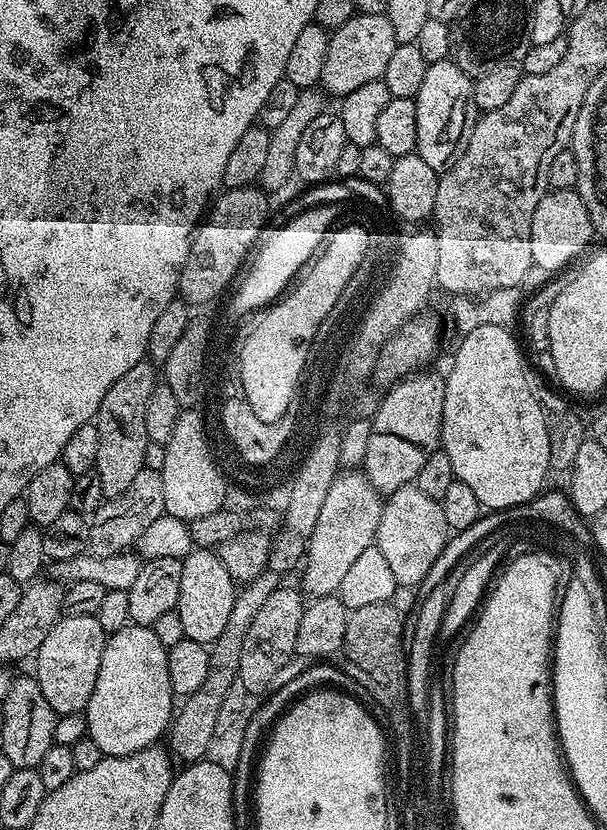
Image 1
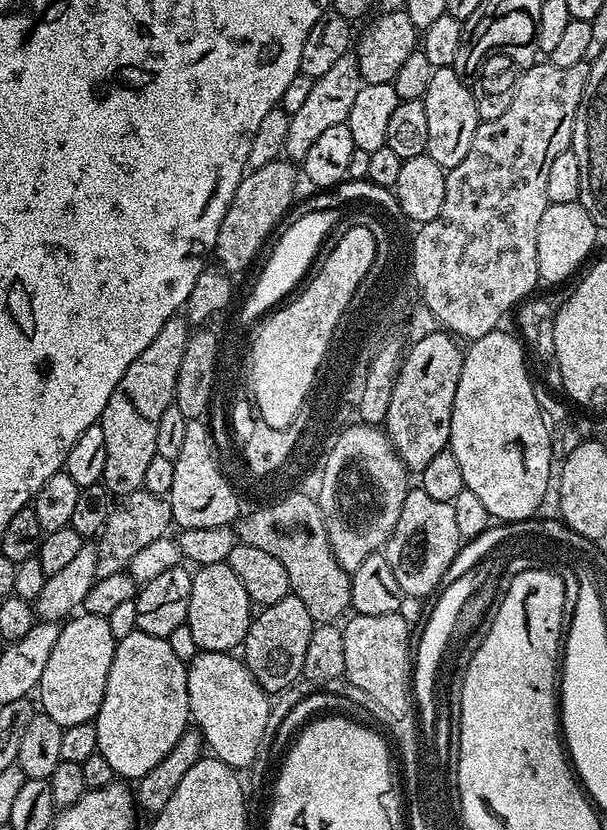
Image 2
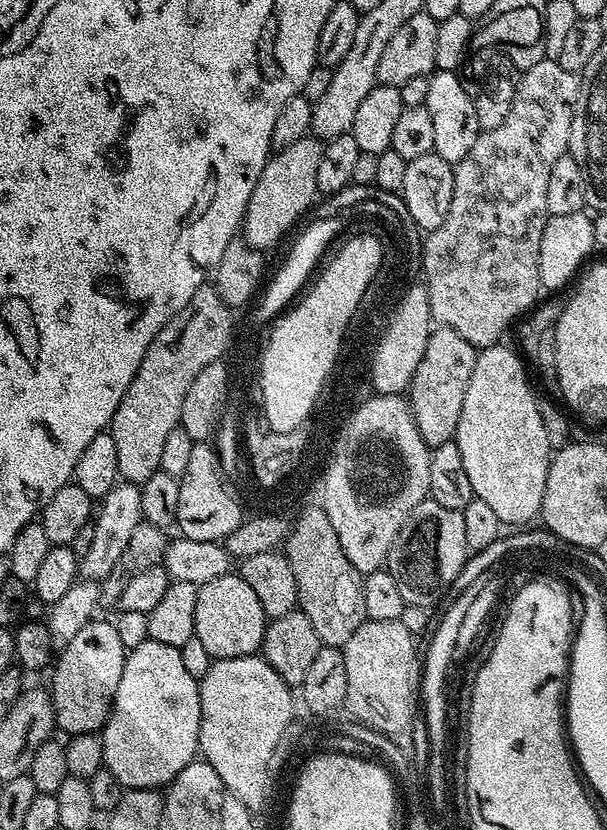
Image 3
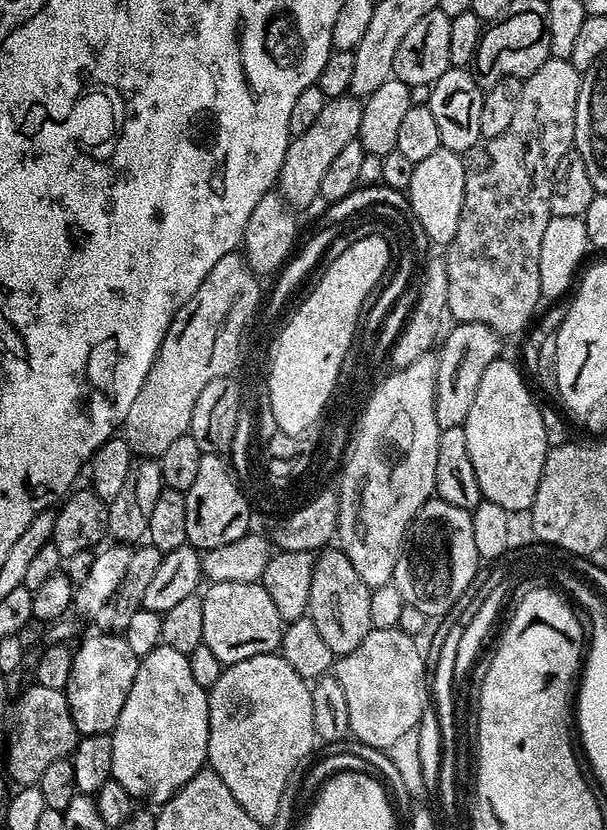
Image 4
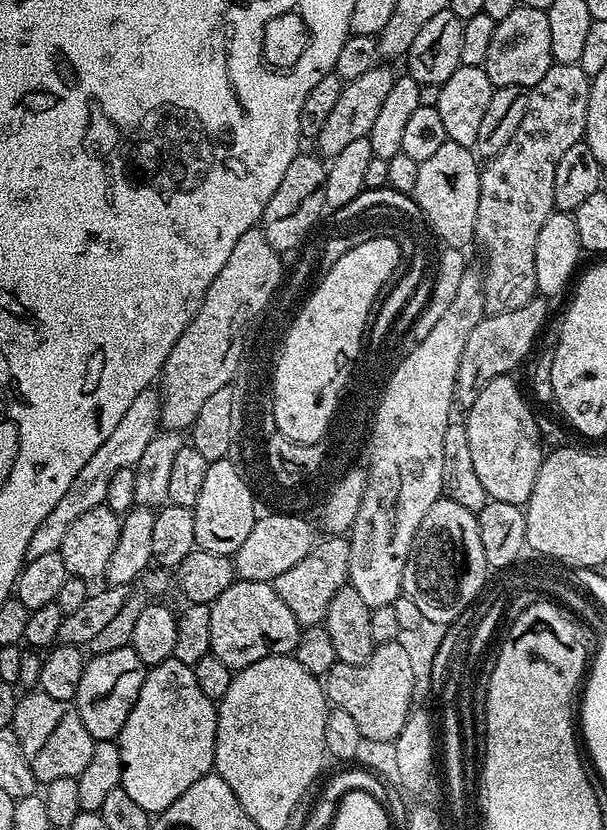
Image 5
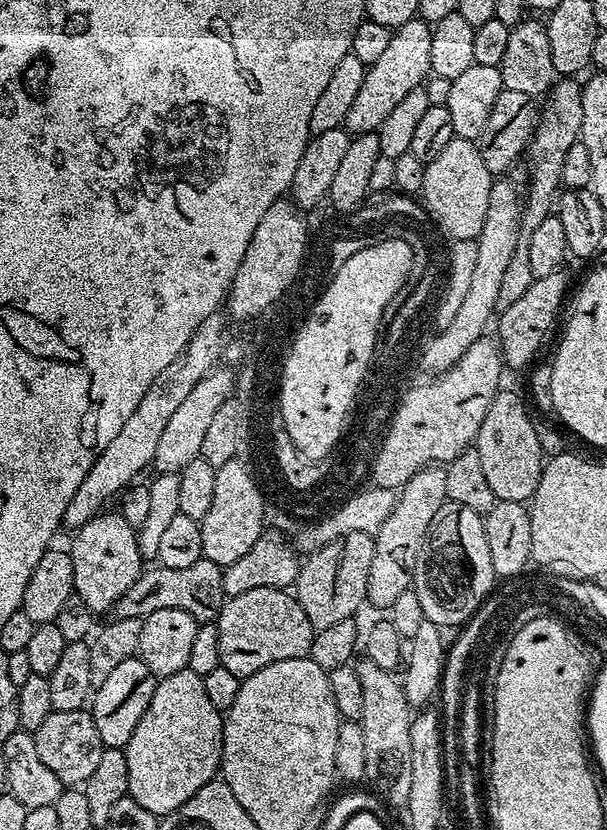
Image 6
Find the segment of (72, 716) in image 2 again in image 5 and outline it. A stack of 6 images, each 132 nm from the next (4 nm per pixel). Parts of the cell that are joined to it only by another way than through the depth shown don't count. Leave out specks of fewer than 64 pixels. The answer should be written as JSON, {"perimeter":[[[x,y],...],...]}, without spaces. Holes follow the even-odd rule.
{"perimeter":[[[131,646],[95,653],[85,663],[74,703],[93,740],[119,737],[122,726],[126,726],[126,718],[130,718],[130,710],[134,710],[134,702],[138,702],[138,690],[142,690],[145,671],[146,665]]]}

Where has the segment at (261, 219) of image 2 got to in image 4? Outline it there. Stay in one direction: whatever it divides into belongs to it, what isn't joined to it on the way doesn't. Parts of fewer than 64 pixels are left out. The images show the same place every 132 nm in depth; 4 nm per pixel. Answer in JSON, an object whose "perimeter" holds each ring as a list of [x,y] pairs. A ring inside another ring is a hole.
{"perimeter":[[[349,94],[328,101],[327,106],[318,114],[314,126],[301,136],[293,136],[282,162],[278,191],[293,209],[301,210],[307,204],[317,203],[322,186],[322,178],[330,162],[346,147],[346,142],[357,139],[362,126],[362,104],[357,97]]]}

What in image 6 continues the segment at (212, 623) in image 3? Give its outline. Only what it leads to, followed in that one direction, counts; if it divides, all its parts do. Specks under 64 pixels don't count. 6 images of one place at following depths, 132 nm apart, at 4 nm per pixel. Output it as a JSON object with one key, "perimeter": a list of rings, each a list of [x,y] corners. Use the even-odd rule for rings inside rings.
{"perimeter":[[[283,588],[246,590],[246,594],[227,597],[214,623],[218,630],[220,667],[241,678],[274,662],[305,658],[312,650],[314,629],[310,618],[306,618],[306,610],[302,610],[295,595]]]}

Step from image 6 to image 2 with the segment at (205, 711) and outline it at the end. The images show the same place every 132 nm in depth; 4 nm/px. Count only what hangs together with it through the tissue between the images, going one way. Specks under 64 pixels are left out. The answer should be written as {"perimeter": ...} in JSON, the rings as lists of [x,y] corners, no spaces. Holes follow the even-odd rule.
{"perimeter":[[[137,630],[116,641],[110,678],[106,678],[106,694],[94,723],[98,730],[96,750],[110,762],[117,777],[137,782],[150,774],[190,728],[187,673],[187,663],[170,650],[165,637]]]}

